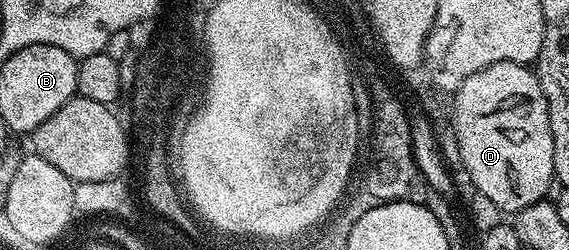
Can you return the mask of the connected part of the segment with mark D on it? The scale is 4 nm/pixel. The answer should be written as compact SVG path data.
M496 63L479 73L471 73L455 92L451 131L456 135L461 154L460 166L469 174L476 194L491 197L502 213L516 213L545 199L553 178L553 138L547 101L536 74L523 63Z

